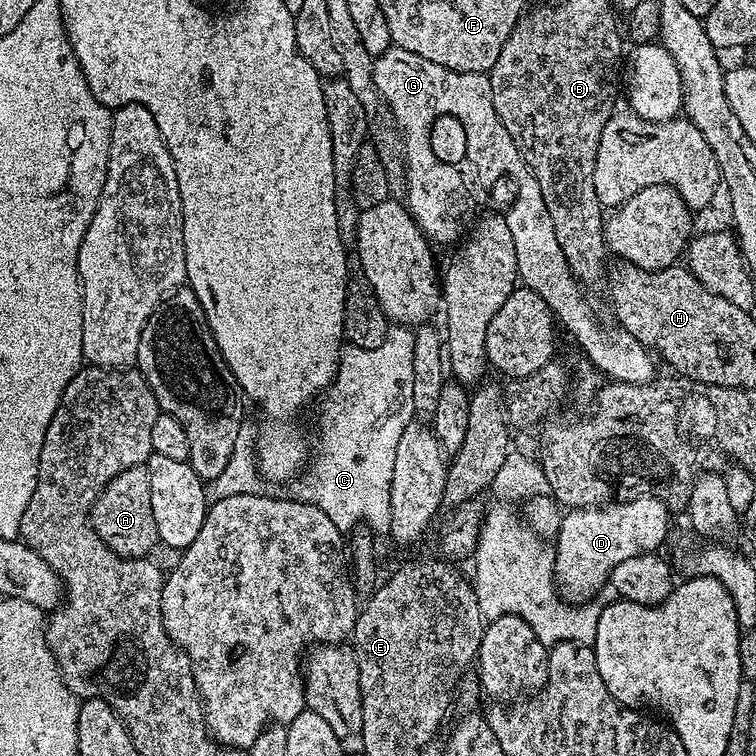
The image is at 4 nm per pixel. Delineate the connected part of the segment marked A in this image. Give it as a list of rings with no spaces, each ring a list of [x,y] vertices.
[[[143,464],[130,466],[130,470],[122,470],[112,481],[100,491],[100,497],[94,502],[92,529],[119,556],[147,557],[152,547],[160,544],[158,526],[154,526],[154,510],[150,507],[150,474]]]

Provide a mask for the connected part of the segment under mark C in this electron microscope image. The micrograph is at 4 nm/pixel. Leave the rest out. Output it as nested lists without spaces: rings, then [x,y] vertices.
[[[392,326],[382,346],[345,347],[332,385],[319,397],[316,444],[314,440],[304,471],[287,485],[287,495],[318,506],[342,533],[351,533],[357,525],[367,526],[373,533],[388,532],[394,453],[402,430],[414,420],[414,342],[407,327]]]

